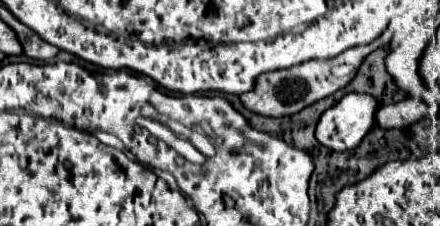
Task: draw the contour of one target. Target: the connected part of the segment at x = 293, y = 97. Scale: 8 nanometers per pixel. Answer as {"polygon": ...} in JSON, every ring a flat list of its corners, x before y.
{"polygon":[[388,29,374,39,372,43,364,45,364,47,350,47,348,51,342,51,338,57,332,59,312,59,306,63,300,63,296,67,290,69,282,69,282,71,270,71,270,73,262,73,256,77,256,85,252,91,240,95,240,101,244,103,246,109,250,109,252,113,258,115,266,115,266,117,284,117,284,115,294,115,298,111,302,111,304,107,336,93,338,89,346,87,352,77,356,75,360,63,364,61,366,55,370,55,374,49,388,45,388,41,392,39,392,31]]}

